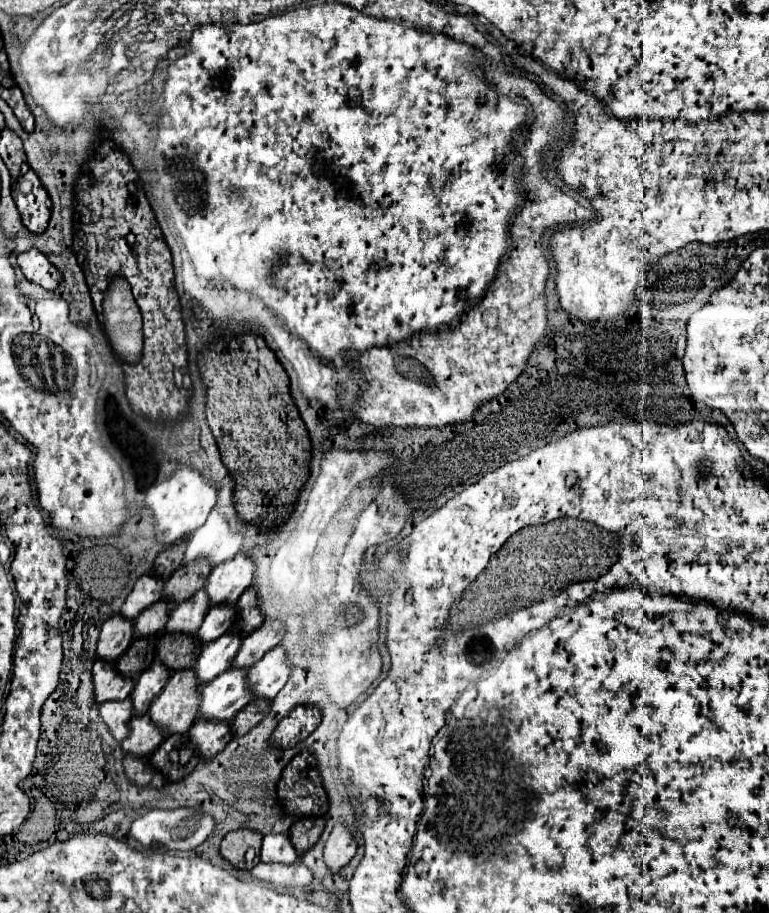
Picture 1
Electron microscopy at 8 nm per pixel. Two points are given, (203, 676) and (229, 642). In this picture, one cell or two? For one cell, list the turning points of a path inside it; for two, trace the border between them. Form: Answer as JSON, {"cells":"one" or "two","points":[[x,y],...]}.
{"cells":"one","points":[[223,643]]}

